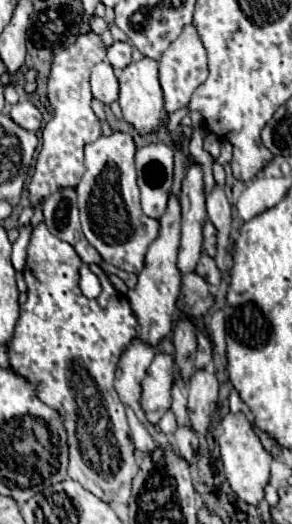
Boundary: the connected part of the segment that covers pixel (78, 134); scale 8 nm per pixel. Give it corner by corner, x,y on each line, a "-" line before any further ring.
98,34
78,36
72,46
56,54
50,80
48,80
48,100
54,110
52,120
44,126
42,132
42,150
38,154
36,172
28,186
30,202
40,202
52,192
64,186
76,186
84,174
84,144
94,142
100,136
100,120
90,108
90,70
94,64
106,58
104,44

